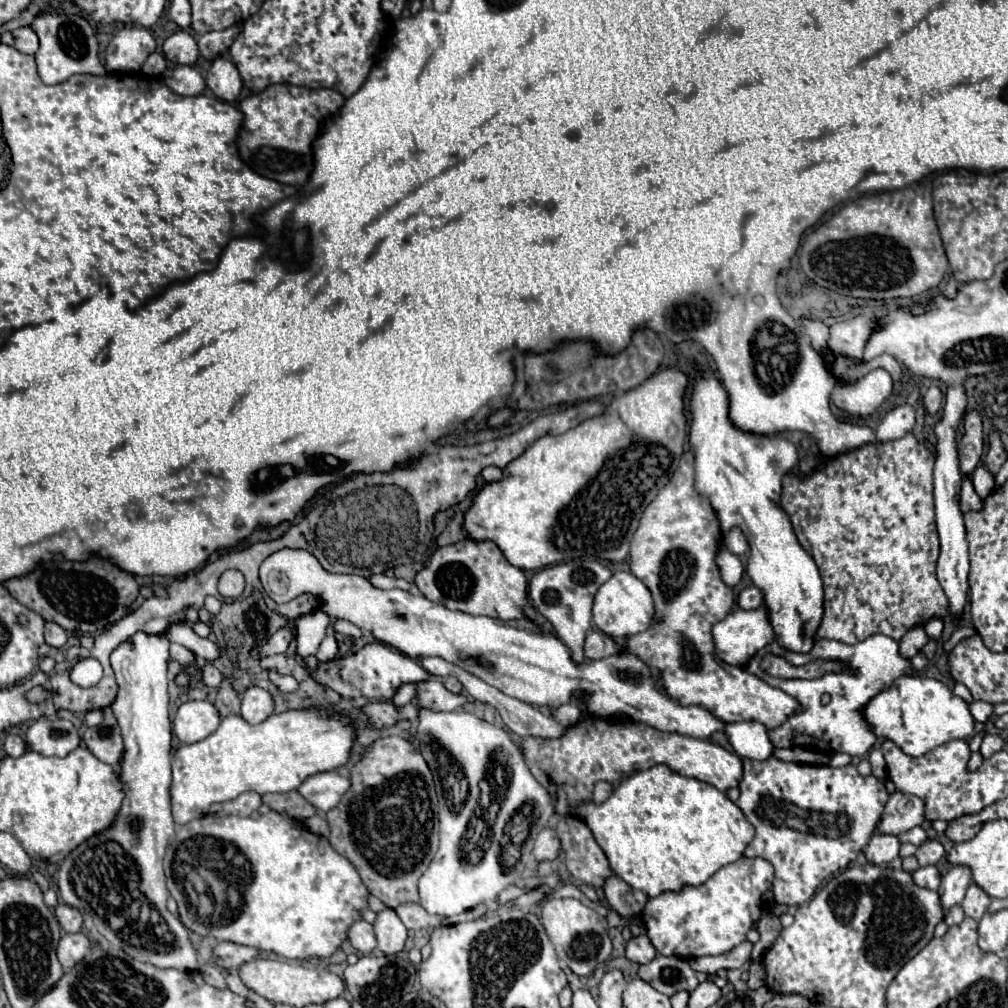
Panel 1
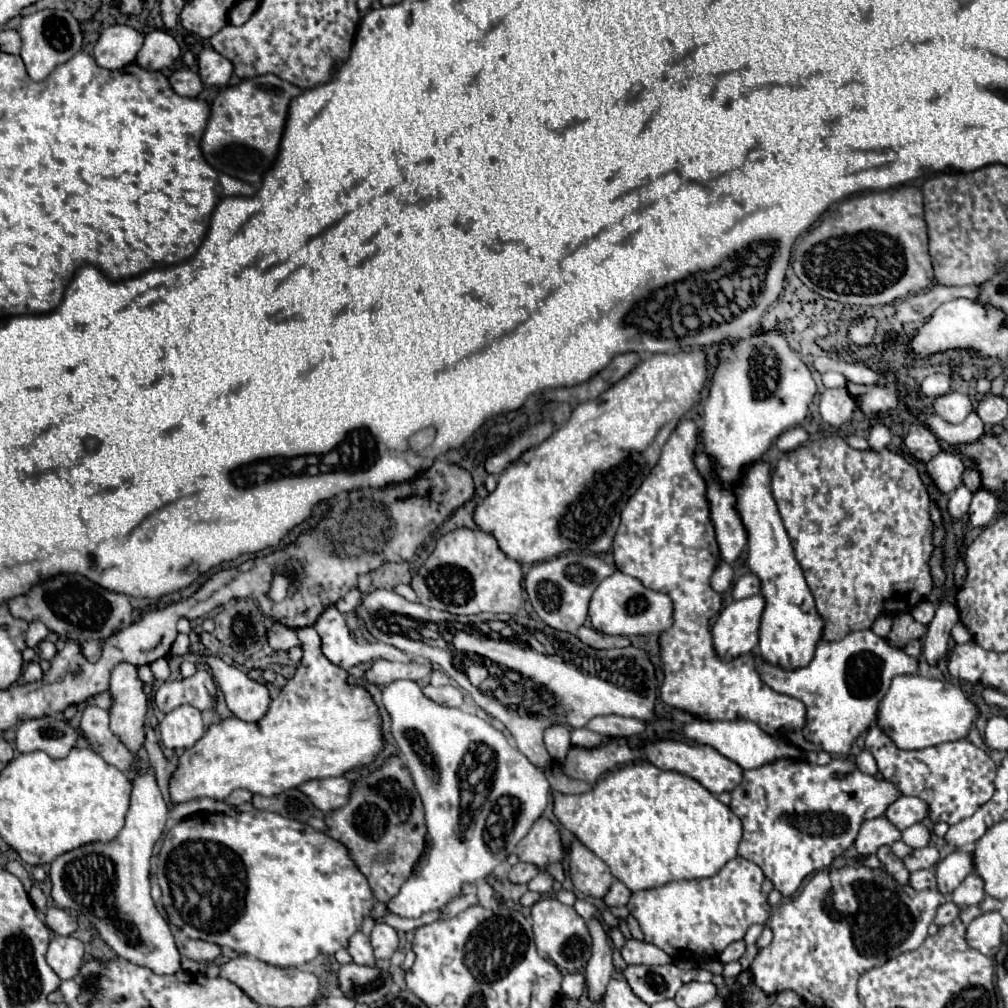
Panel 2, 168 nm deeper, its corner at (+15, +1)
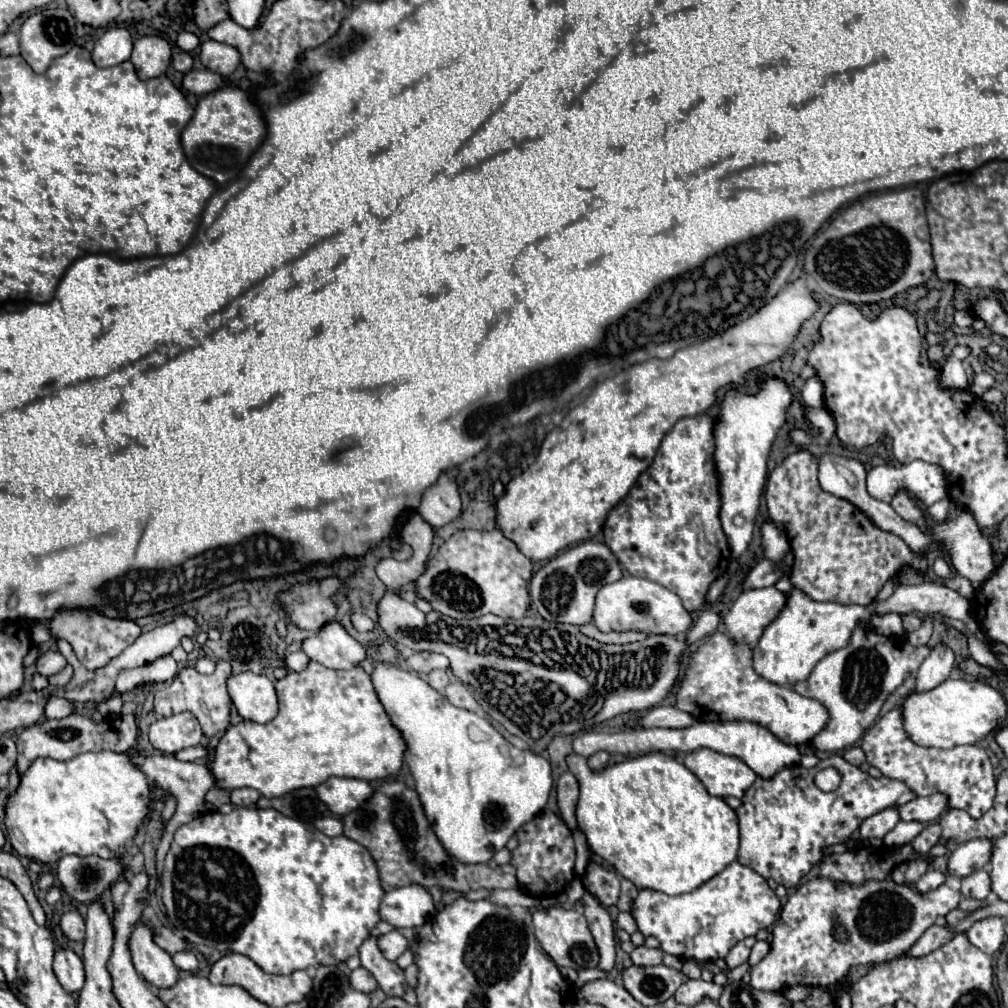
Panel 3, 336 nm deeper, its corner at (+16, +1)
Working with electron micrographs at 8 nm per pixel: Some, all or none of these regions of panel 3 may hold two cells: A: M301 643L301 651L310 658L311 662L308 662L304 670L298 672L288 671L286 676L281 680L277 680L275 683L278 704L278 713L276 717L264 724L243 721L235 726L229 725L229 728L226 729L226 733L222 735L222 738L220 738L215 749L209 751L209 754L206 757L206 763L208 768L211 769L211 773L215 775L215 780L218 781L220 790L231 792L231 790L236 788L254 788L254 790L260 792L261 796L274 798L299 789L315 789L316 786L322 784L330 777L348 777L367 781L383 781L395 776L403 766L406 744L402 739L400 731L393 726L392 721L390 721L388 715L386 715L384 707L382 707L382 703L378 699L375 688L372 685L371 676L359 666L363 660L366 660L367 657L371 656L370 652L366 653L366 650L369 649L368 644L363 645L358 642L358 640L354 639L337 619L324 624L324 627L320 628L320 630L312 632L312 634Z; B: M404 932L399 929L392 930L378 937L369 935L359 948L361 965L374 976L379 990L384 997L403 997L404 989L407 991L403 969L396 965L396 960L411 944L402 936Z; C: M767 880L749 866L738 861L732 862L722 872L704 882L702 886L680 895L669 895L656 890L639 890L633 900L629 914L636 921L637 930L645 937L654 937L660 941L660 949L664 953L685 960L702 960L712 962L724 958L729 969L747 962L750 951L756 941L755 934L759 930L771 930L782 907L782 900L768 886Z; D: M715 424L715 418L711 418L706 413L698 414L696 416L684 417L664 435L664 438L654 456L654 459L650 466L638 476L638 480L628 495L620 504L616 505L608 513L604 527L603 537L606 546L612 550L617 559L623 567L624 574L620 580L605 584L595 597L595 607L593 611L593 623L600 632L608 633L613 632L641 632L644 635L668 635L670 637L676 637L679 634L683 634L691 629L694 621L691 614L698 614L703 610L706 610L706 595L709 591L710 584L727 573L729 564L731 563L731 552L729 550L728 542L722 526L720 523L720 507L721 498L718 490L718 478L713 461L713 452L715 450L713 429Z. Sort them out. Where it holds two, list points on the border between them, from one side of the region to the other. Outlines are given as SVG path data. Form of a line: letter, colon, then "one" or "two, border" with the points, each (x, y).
A: two, border (311, 661), (313, 660), (335, 669), (347, 669), (354, 665), (358, 666)
B: two, border (377, 937), (376, 945), (379, 951), (386, 958), (394, 961)
C: two, border (754, 937), (744, 937), (738, 941), (724, 958)
D: two, border (624, 574), (645, 577), (667, 587), (679, 597), (681, 603), (691, 613)

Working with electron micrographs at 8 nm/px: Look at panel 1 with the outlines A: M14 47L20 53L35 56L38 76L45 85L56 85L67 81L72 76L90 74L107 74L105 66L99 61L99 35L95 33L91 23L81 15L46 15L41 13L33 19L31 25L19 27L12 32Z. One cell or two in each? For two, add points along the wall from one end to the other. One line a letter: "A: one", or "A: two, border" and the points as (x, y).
A: two, border (29, 25), (38, 39), (35, 55)

